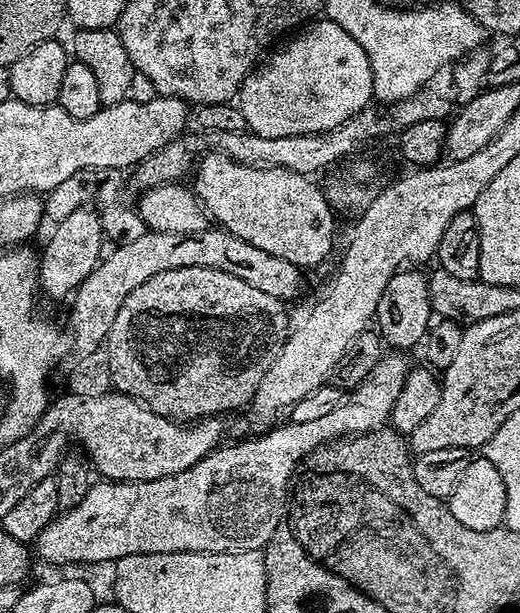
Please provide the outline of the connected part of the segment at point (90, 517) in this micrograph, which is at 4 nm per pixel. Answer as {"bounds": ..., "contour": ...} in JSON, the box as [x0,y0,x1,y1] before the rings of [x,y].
{"bounds":[37,353,412,567],"contour":[[[402,353],[383,354],[382,360],[376,365],[376,369],[372,369],[370,376],[359,387],[349,392],[340,406],[332,409],[332,413],[327,413],[316,421],[286,421],[283,422],[283,427],[275,426],[262,433],[259,439],[248,443],[234,443],[231,447],[219,446],[217,451],[205,455],[192,469],[184,469],[184,473],[176,473],[172,477],[160,477],[156,481],[139,483],[98,481],[95,487],[87,486],[86,496],[84,501],[80,501],[80,505],[55,515],[54,520],[38,534],[37,558],[39,555],[46,563],[66,567],[69,563],[109,564],[129,555],[173,551],[204,551],[207,555],[231,555],[241,551],[261,552],[287,514],[294,463],[301,464],[306,456],[327,443],[387,426],[392,409],[400,397],[400,389],[404,389],[406,375],[412,370],[411,364],[406,364],[406,358]]]}

